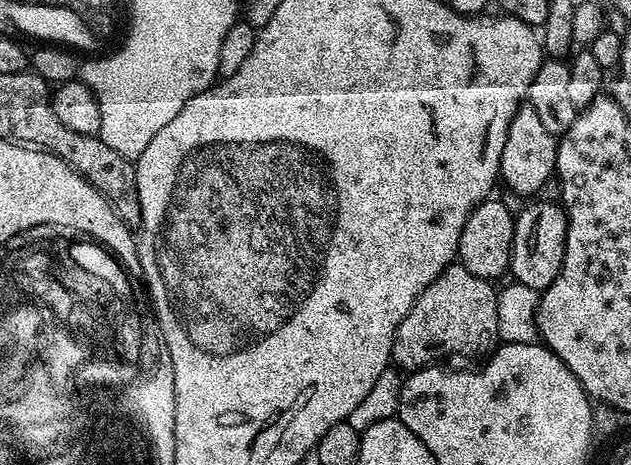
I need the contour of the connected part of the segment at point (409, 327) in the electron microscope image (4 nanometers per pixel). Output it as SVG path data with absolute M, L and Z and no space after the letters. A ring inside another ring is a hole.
M455 262L403 313L401 326L395 329L395 340L389 346L389 356L400 369L414 370L438 365L446 356L479 356L483 358L496 347L497 288L492 281L469 274Z

